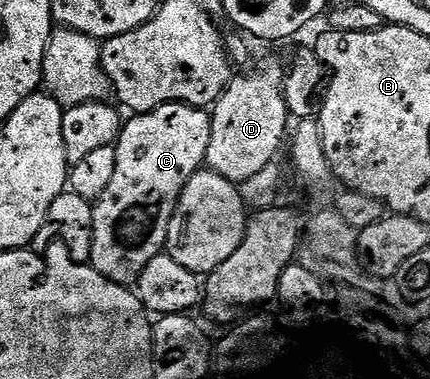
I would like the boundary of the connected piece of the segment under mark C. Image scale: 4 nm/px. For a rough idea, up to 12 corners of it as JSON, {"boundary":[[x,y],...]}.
{"boundary":[[137,113],[94,202],[90,264],[134,286],[164,252],[211,114]]}

